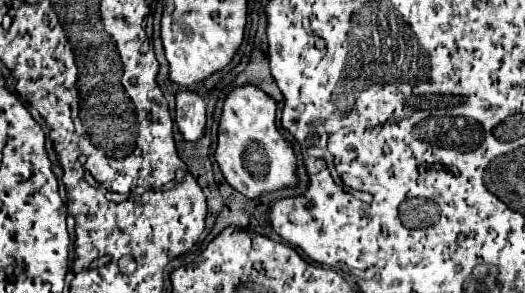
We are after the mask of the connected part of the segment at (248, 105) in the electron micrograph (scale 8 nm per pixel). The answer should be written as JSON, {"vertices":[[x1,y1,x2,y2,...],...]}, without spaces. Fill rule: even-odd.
{"vertices":[[236,87,226,97,218,127,216,161,224,179,248,199,260,199,262,195,294,189,298,185,292,143,280,133,280,129,276,129,276,103,260,87]]}

